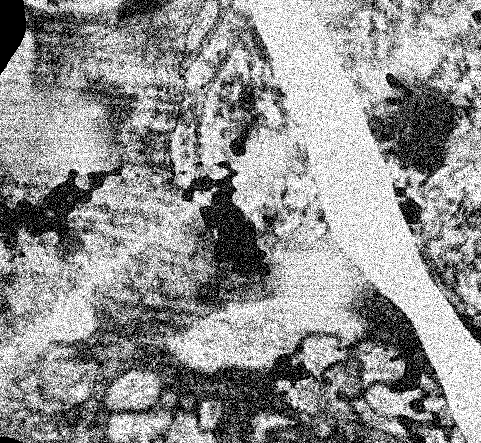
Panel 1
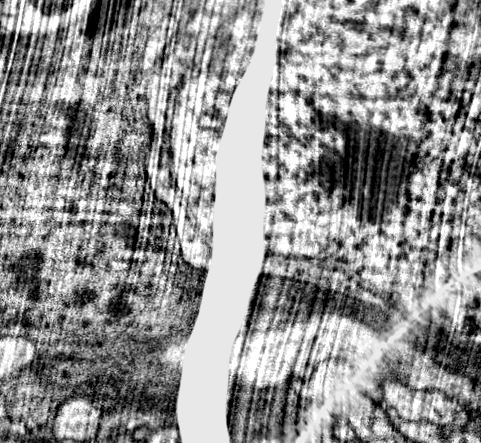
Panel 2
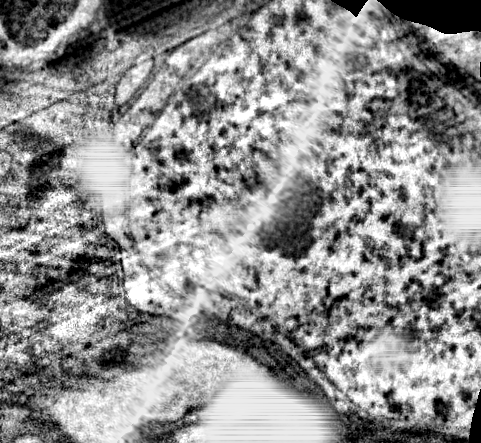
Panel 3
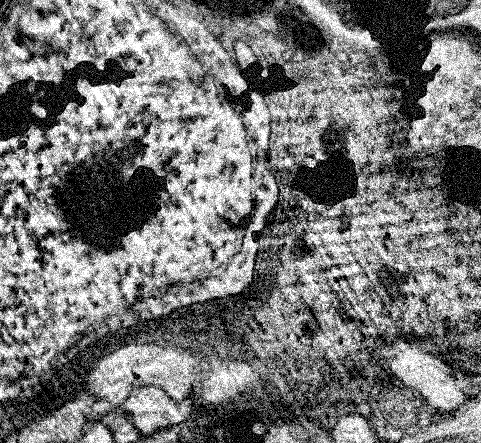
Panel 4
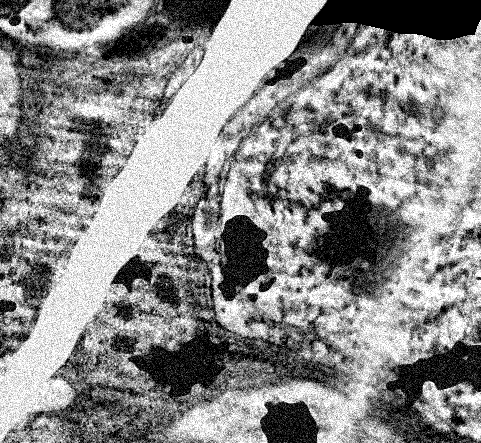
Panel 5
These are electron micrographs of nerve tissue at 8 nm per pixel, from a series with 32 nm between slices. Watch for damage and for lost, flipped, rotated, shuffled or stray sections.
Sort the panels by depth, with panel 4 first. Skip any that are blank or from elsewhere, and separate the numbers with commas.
4, 2, 5, 1, 3

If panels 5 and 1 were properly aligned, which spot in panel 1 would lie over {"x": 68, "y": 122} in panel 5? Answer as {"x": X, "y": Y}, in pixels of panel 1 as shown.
{"x": 87, "y": 89}

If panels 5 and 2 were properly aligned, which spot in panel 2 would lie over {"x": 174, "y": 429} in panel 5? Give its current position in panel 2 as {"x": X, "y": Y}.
{"x": 144, "y": 370}

